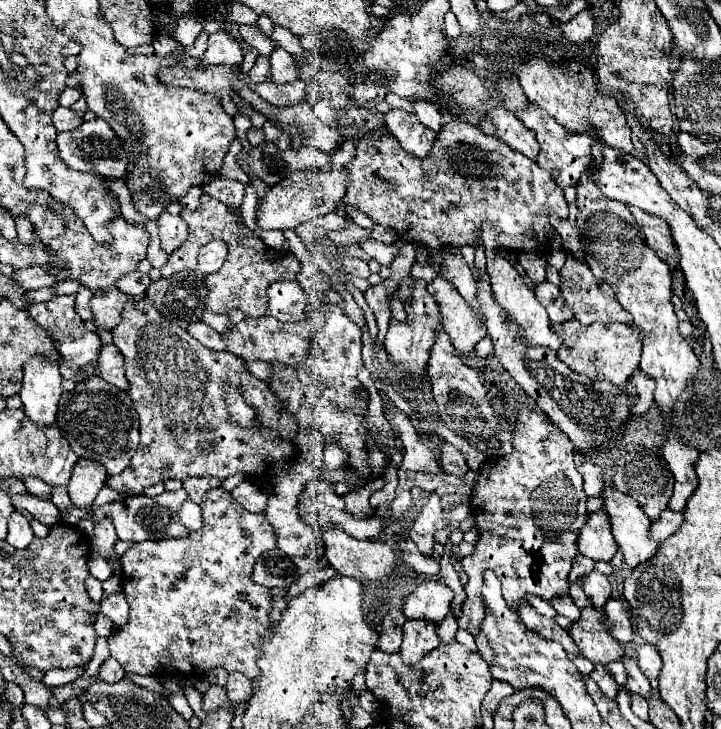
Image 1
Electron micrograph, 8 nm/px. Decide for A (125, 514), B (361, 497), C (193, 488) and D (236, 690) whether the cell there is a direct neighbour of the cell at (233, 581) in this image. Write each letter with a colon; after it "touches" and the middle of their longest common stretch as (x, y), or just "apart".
A: touches (161, 539)
B: apart
C: touches (208, 492)
D: touches (244, 675)

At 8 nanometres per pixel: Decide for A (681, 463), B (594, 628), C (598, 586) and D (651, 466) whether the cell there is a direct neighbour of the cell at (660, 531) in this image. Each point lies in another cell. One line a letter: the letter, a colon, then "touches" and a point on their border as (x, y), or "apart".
A: touches (674, 510)
B: apart
C: apart
D: touches (660, 514)

